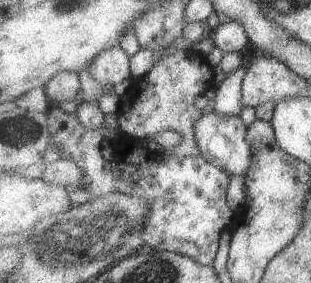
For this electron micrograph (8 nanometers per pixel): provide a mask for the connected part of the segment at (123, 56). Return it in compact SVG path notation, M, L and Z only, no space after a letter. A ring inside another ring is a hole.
M115 45L93 59L89 69L93 77L106 89L123 83L125 79L131 80L132 56L120 45Z

